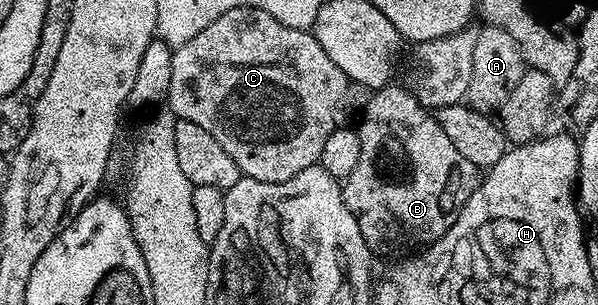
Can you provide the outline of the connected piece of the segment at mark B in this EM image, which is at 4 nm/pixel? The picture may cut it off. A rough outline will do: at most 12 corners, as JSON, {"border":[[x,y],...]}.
{"border":[[403,85],[343,180],[369,252],[420,249],[481,181]]}

